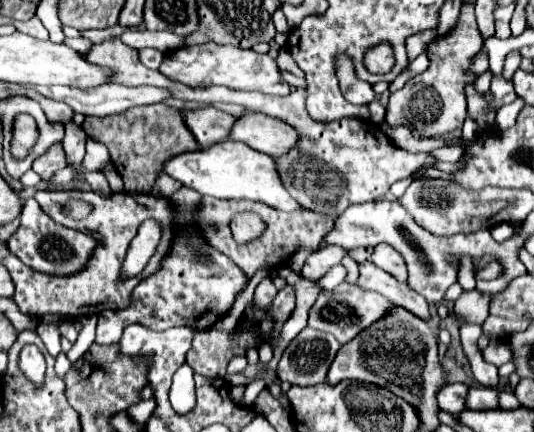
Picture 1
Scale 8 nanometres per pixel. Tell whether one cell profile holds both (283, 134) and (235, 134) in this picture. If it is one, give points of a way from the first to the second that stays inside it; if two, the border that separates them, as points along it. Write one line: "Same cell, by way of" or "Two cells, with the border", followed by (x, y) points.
Same cell, by way of (259, 132)

